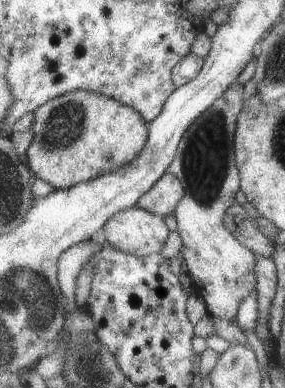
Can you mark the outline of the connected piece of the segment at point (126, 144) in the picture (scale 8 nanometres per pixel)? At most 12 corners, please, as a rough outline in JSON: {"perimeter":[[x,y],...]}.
{"perimeter":[[87,90],[34,111],[27,162],[69,189],[139,157],[149,123]]}

